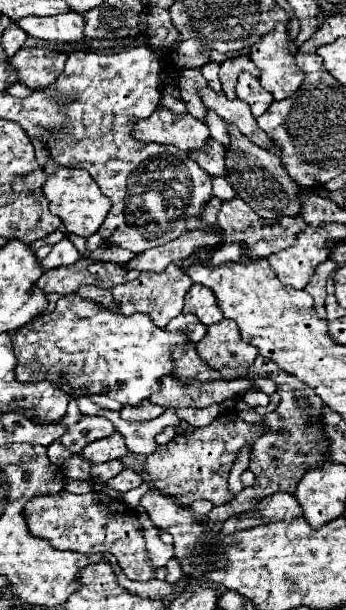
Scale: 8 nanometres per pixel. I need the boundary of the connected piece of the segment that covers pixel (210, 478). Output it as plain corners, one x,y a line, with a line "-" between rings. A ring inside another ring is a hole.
224,411
208,427
198,427
192,433
176,435
170,443
160,445
146,459
144,469
160,493
174,497
174,501
184,507
198,499
224,505
232,499
228,491
228,475
240,449
254,443
260,435
264,435
264,431
266,429
260,423
246,423
236,411

